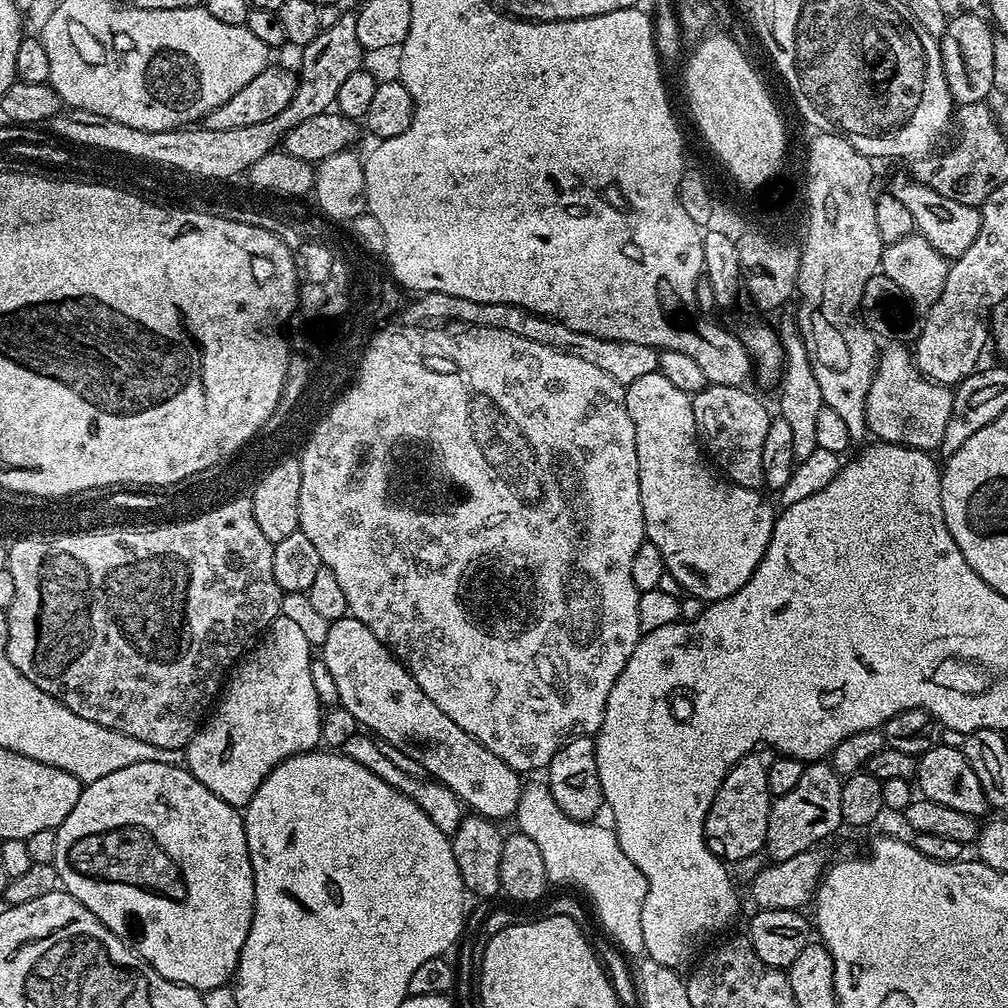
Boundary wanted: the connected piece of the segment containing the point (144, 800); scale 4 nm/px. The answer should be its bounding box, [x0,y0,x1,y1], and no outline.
[54,762,254,994]

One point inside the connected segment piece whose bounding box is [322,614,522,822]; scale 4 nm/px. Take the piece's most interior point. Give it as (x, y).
(373, 685)

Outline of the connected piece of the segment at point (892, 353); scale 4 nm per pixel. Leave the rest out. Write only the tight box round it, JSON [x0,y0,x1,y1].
[867,345,954,452]

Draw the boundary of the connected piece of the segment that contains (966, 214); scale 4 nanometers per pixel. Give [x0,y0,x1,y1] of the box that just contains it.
[890,176,980,258]

